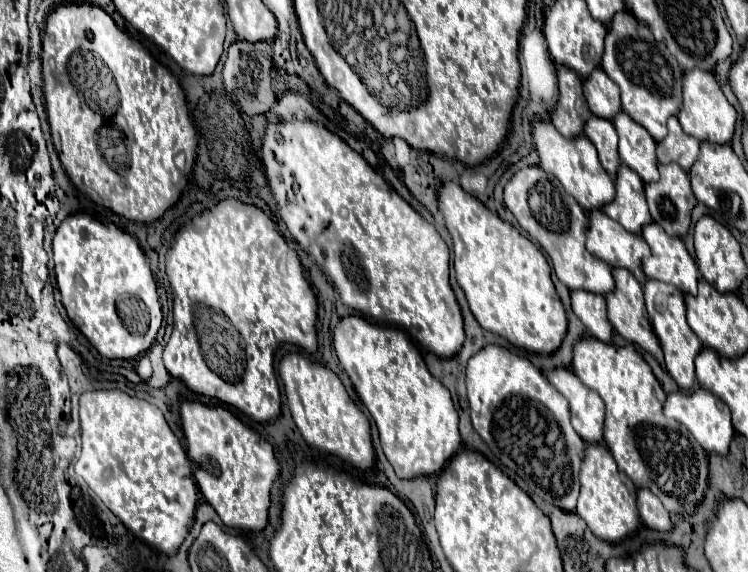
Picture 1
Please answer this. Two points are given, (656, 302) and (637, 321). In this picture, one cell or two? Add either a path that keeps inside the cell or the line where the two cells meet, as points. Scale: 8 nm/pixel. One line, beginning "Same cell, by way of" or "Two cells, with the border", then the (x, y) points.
Two cells, with the border (642, 286), (648, 318), (661, 344), (665, 367)

